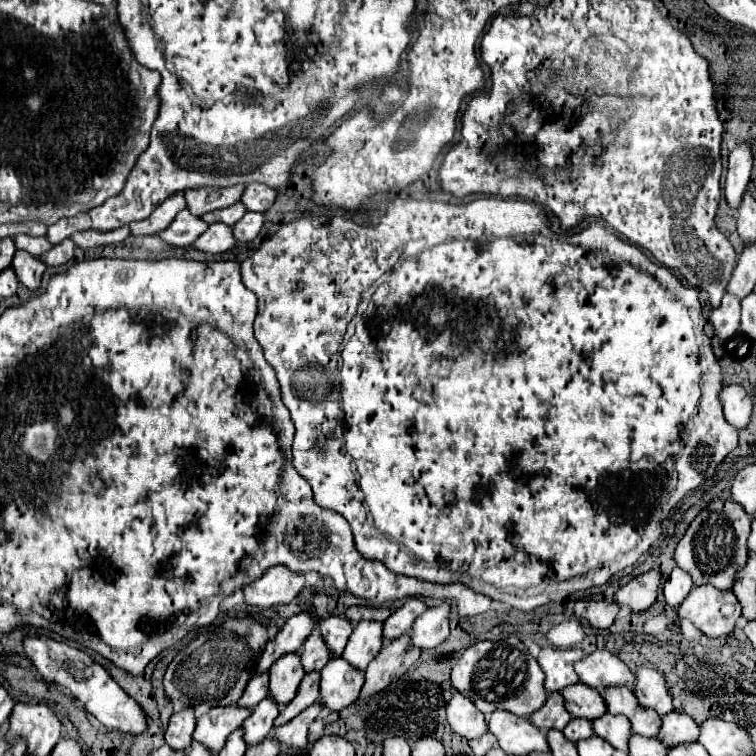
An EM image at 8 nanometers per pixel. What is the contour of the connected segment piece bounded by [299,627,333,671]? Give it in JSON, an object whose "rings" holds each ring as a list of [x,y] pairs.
{"rings":[[[317,627],[307,637],[307,641],[303,643],[299,653],[301,653],[301,663],[303,663],[305,671],[321,671],[323,665],[327,665],[327,661],[333,659],[331,649],[327,649],[327,643],[323,641]]]}

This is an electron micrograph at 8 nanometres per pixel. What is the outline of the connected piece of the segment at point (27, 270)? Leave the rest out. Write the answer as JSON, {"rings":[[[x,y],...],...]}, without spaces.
{"rings":[[[19,249],[19,251],[15,253],[15,257],[13,257],[13,269],[15,269],[15,273],[17,273],[17,279],[19,279],[25,287],[37,289],[39,283],[41,283],[41,275],[43,275],[43,271],[45,271],[47,267],[43,265],[41,259],[31,257],[29,253],[23,253],[23,251]]]}

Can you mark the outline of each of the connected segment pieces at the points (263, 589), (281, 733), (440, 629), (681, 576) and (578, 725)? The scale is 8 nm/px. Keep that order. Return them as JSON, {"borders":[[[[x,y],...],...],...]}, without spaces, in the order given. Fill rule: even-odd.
{"borders":[[[[285,565],[269,567],[259,579],[243,587],[245,603],[255,607],[271,607],[291,603],[295,595],[303,589],[303,573],[291,573]]],[[[315,703],[315,705],[307,707],[303,713],[299,713],[299,717],[291,719],[287,725],[273,729],[273,737],[283,745],[289,745],[289,747],[295,747],[295,749],[305,749],[307,747],[309,723],[313,719],[317,719],[321,713],[323,713],[323,705]]],[[[443,603],[439,607],[427,609],[411,627],[411,643],[419,649],[433,649],[449,637],[449,611],[451,605]]],[[[675,567],[675,569],[671,571],[667,583],[663,585],[665,601],[667,601],[669,605],[673,605],[673,607],[679,607],[679,605],[685,601],[685,597],[689,595],[691,587],[693,587],[693,581],[691,581],[689,573],[685,573],[683,569]]],[[[583,717],[571,719],[569,725],[563,729],[563,735],[565,735],[569,741],[581,741],[581,739],[587,739],[587,737],[593,735],[591,721],[583,721]]]]}

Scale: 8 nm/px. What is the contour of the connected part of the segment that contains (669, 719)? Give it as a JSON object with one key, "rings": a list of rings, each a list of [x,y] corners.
{"rings":[[[667,713],[661,719],[661,729],[657,733],[657,739],[667,745],[667,747],[675,747],[679,743],[689,743],[689,741],[697,741],[699,737],[699,725],[685,713]]]}

